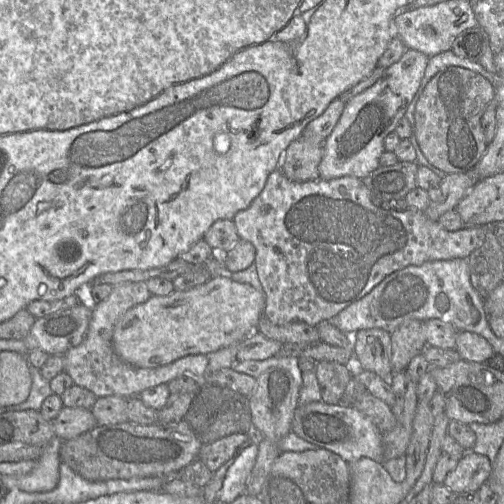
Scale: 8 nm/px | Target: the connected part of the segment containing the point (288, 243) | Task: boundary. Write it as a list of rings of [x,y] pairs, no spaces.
[[[279,169],[273,171],[272,173],[269,174],[268,179],[265,183],[265,186],[263,187],[262,191],[259,193],[259,195],[251,202],[251,204],[246,209],[235,214],[235,216],[233,217],[232,220],[233,220],[234,225],[236,227],[236,231],[237,231],[237,234],[239,236],[239,239],[246,240],[246,241],[250,242],[255,248],[254,265],[256,267],[259,281],[261,283],[264,295],[265,295],[265,309],[264,309],[263,316],[275,325],[284,325],[284,324],[294,322],[294,321],[301,321],[301,322],[305,322],[311,326],[317,326],[321,321],[330,320],[332,317],[336,316],[339,312],[344,310],[346,307],[348,307],[352,303],[360,300],[365,295],[367,295],[369,292],[371,292],[371,290],[374,287],[376,287],[382,280],[384,280],[384,278],[386,278],[390,274],[392,274],[398,270],[401,270],[407,266],[421,265],[425,262],[431,262],[431,261],[468,258],[470,256],[470,254],[475,249],[477,249],[478,247],[480,247],[483,244],[488,227],[493,227],[493,226],[464,227],[464,228],[457,230],[457,231],[448,231],[445,228],[443,228],[438,223],[438,221],[433,221],[433,220],[429,219],[426,216],[426,214],[422,211],[407,209],[405,211],[398,212],[398,211],[393,211],[393,210],[384,210],[382,208],[375,206],[372,203],[371,194],[370,194],[368,188],[365,186],[365,184],[363,183],[363,181],[361,179],[358,179],[355,177],[350,177],[350,176],[344,176],[341,178],[335,178],[335,179],[331,179],[331,180],[317,179],[317,180],[311,180],[311,181],[307,181],[307,182],[294,182],[294,181],[291,181],[288,178],[286,178],[285,175],[282,173],[282,171]]]

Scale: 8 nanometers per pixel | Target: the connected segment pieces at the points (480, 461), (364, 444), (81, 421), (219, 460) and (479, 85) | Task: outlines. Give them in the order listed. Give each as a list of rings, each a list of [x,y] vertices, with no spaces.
[[[466,451],[457,466],[447,474],[443,485],[455,494],[478,492],[488,482],[492,469],[493,464],[486,455]]]
[[[322,400],[298,405],[293,417],[292,432],[320,448],[338,454],[348,463],[362,457],[368,457],[379,463],[384,462],[382,432],[370,418],[352,406],[327,404]]]
[[[63,407],[52,425],[56,438],[64,441],[93,429],[97,422],[91,409]]]
[[[237,433],[226,436],[211,444],[202,446],[198,458],[213,473],[226,463],[246,440],[246,433]]]
[[[450,66],[430,80],[417,102],[414,120],[419,147],[433,166],[446,174],[465,173],[480,161],[488,147],[481,117],[494,96],[491,82],[466,68]]]

